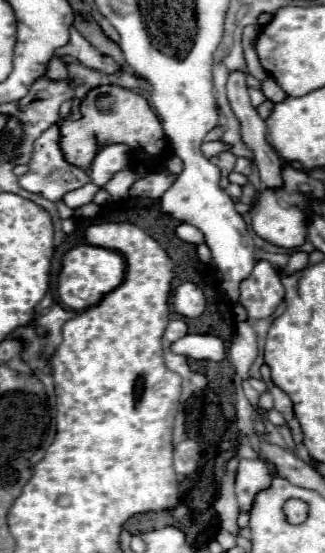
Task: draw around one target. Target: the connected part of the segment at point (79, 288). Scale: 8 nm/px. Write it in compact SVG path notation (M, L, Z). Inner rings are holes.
M81 245L71 249L67 255L71 259L71 271L66 272L66 300L69 301L66 301L64 305L75 311L97 305L109 291L119 287L125 279L125 261L119 251Z

